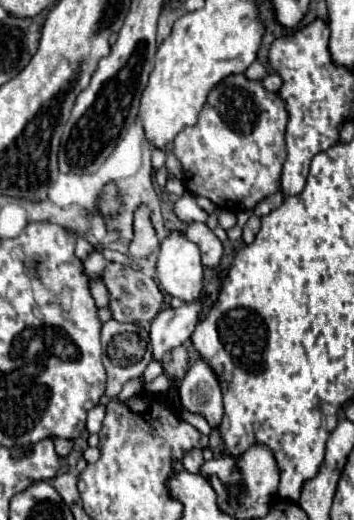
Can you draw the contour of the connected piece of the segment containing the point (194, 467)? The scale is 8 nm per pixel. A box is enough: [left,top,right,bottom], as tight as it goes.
[183,449,205,473]

